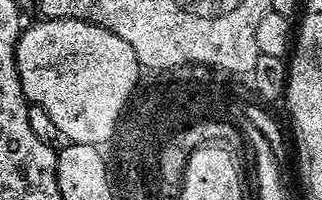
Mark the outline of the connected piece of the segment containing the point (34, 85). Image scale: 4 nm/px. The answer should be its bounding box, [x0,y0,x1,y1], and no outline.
[16,19,142,145]

